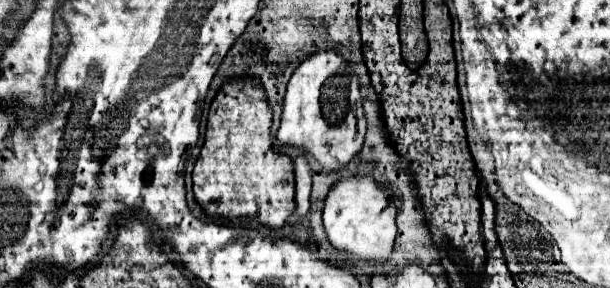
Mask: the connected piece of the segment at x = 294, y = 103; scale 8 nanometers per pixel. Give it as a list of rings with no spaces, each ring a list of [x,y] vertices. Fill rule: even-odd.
[[[319,49],[301,61],[287,83],[277,139],[283,145],[291,143],[301,147],[309,157],[315,157],[325,171],[333,171],[347,165],[361,151],[365,129],[367,121],[359,93],[359,77],[349,69],[345,57],[333,49]]]

